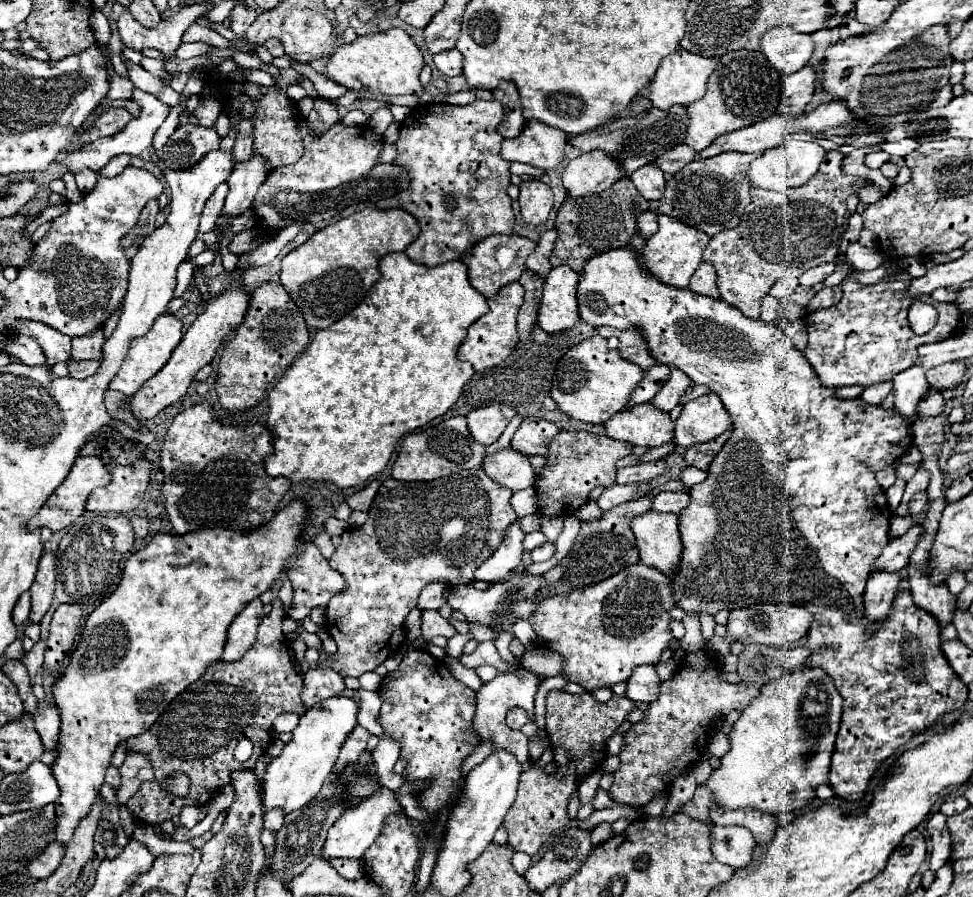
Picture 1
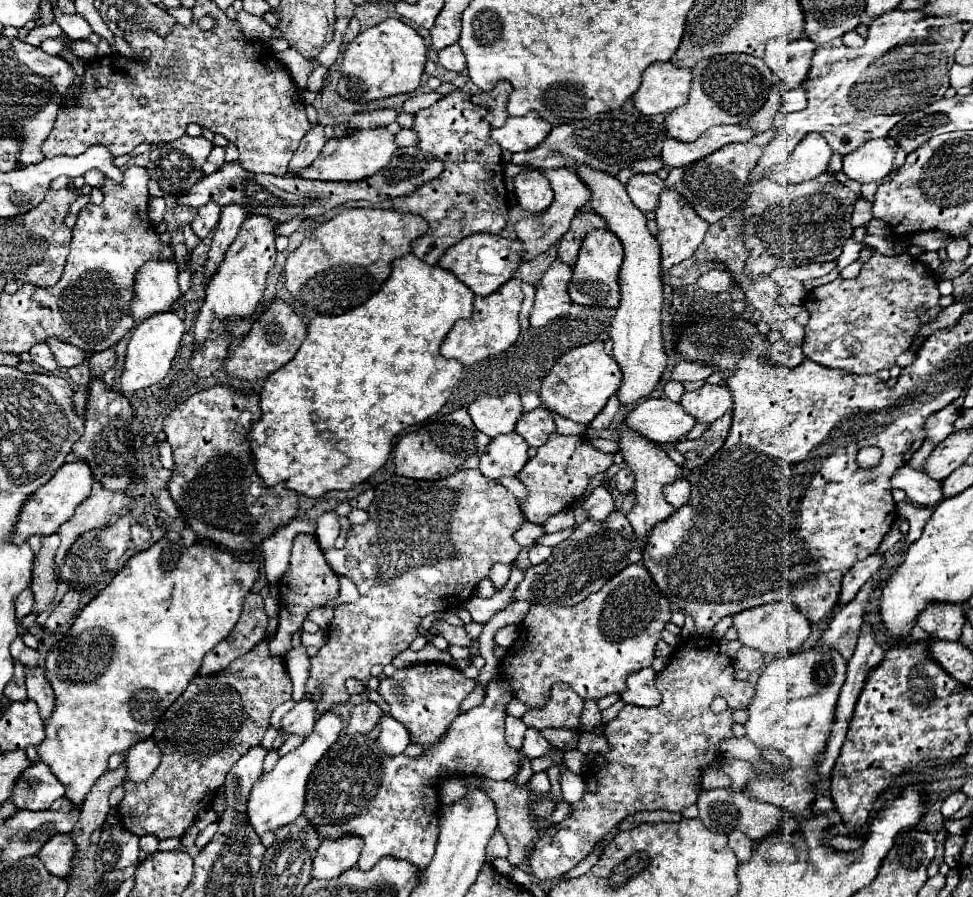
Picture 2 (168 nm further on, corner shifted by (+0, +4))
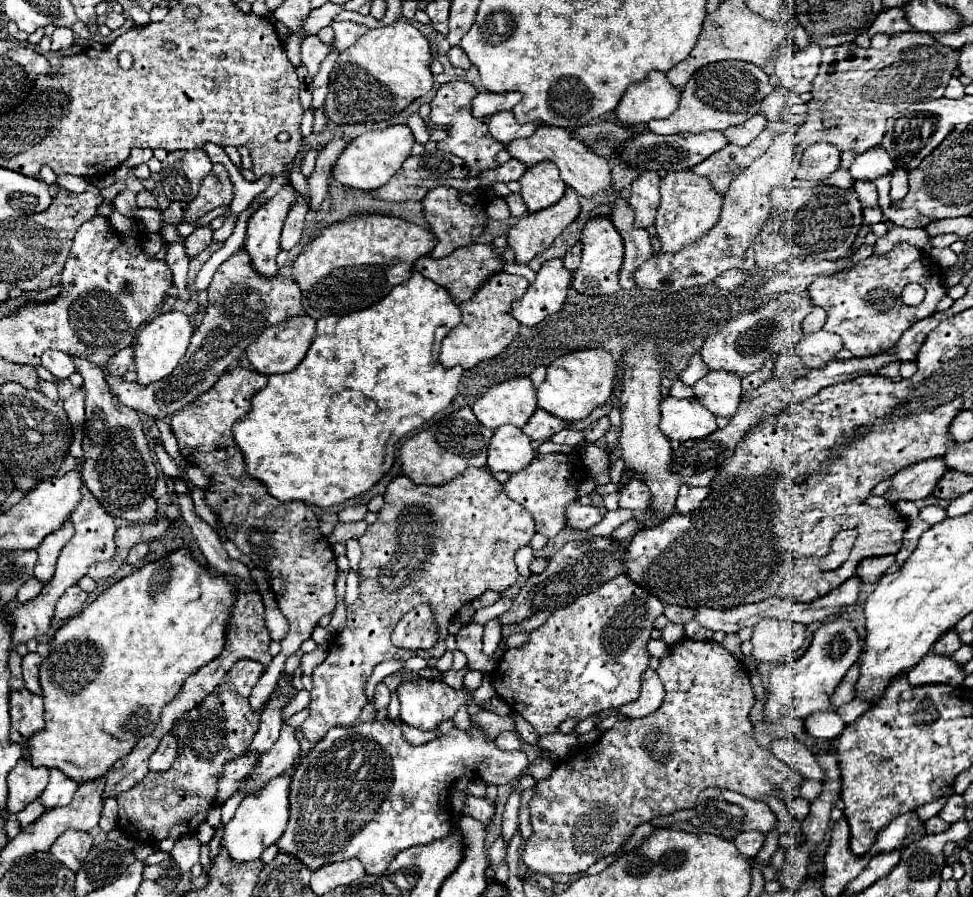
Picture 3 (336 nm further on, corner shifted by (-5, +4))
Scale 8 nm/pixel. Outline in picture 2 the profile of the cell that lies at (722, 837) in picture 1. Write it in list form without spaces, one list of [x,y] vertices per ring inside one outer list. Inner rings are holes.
[[[733,831],[729,835],[729,849],[737,855],[739,863],[745,863],[751,859],[751,851],[753,851],[753,841],[741,833],[741,831]]]

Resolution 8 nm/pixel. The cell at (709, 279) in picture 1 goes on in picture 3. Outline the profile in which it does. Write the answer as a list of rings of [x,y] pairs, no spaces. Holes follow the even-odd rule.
[[[730,269],[730,271],[722,273],[720,277],[716,277],[714,285],[716,285],[716,287],[720,287],[720,289],[728,289],[728,291],[730,291],[730,289],[740,287],[746,279],[748,279],[748,277],[746,277],[742,271],[738,271],[738,269]]]

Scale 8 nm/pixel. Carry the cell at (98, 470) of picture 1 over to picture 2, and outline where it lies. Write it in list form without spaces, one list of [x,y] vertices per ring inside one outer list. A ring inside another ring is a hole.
[[[75,461],[75,463],[65,463],[53,477],[49,483],[41,485],[41,489],[37,489],[33,493],[33,497],[25,499],[25,505],[21,507],[21,513],[17,517],[17,525],[15,525],[15,533],[11,537],[11,541],[15,545],[27,541],[31,535],[51,535],[59,529],[59,525],[63,525],[65,521],[69,521],[69,517],[73,517],[75,507],[85,501],[91,493],[91,485],[93,485],[93,473],[89,469],[89,465],[85,465],[85,461]]]

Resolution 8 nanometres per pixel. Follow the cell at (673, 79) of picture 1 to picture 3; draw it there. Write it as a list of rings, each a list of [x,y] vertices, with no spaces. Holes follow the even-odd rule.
[[[652,71],[640,83],[626,89],[622,101],[616,107],[616,115],[622,123],[648,123],[650,119],[666,119],[680,105],[682,89],[676,89],[666,73]]]

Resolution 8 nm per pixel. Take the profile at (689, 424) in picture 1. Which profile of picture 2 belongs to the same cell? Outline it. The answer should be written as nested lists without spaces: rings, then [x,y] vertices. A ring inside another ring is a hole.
[[[705,383],[697,391],[687,391],[681,397],[681,405],[697,419],[705,423],[713,423],[723,417],[725,411],[733,407],[733,397],[729,387],[725,385],[709,385]]]

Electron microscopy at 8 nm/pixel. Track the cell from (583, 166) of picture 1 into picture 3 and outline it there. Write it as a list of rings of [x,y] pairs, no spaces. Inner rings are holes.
[[[566,189],[564,197],[552,205],[552,207],[546,207],[542,211],[536,211],[536,213],[528,213],[524,215],[508,233],[508,245],[514,249],[516,253],[516,263],[522,263],[522,265],[528,265],[538,253],[542,253],[544,249],[548,249],[552,245],[552,241],[578,217],[578,211],[580,211],[580,201],[578,201],[578,193],[574,189]]]

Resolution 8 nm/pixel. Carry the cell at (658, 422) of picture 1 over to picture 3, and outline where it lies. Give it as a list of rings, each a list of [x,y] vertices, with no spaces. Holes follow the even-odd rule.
[[[666,397],[660,403],[660,431],[670,441],[700,439],[716,431],[714,415],[694,399]]]

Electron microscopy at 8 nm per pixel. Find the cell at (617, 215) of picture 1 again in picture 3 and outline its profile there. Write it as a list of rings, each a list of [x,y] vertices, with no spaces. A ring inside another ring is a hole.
[[[578,241],[566,255],[564,255],[564,267],[568,271],[576,271],[580,265],[580,253],[582,253],[582,243]]]

